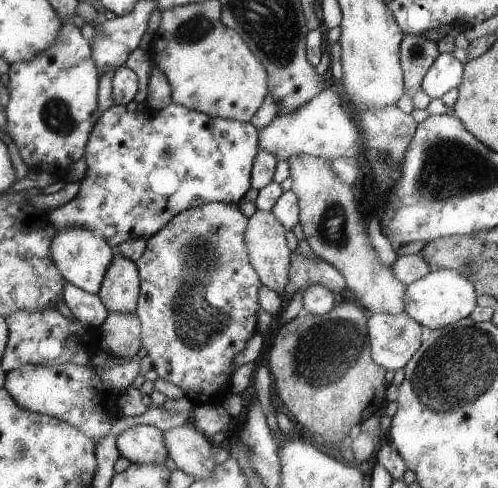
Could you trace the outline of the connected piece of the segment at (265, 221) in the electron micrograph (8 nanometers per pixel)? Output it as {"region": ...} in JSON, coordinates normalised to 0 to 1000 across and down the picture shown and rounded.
{"region":[[[514,428],[498,449],[496,475],[490,492],[496,494],[498,525],[504,527],[506,549],[520,561],[526,584],[566,605],[578,582],[578,549],[584,547],[582,512],[570,488],[570,461],[546,432]]]}

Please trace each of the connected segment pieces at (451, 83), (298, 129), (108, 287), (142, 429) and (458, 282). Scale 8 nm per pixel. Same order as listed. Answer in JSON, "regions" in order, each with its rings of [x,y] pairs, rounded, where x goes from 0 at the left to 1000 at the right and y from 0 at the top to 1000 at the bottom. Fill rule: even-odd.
{"regions":[[[[884,109],[851,154],[845,182],[867,203],[888,201],[896,189],[922,178],[930,168],[932,137],[930,125],[920,123],[908,109]]],[[[651,184],[631,197],[618,213],[602,217],[594,230],[554,236],[542,254],[520,268],[520,303],[554,316],[558,328],[578,328],[590,316],[627,316],[655,328],[683,322],[715,322],[715,307],[731,287],[731,266],[711,250],[703,221],[687,209],[683,193],[671,184]]],[[[239,520],[217,555],[201,607],[223,643],[265,643],[275,648],[285,576],[271,537]]],[[[265,873],[237,893],[237,914],[247,934],[269,951],[329,955],[341,949],[329,891],[331,885],[311,873]]],[[[865,553],[855,566],[817,582],[817,586],[811,635],[819,648],[837,656],[839,664],[865,674],[892,672],[924,654],[942,650],[958,627],[960,600],[954,596],[954,582],[948,582],[948,576],[940,574],[932,559],[924,561],[916,553]]]]}

